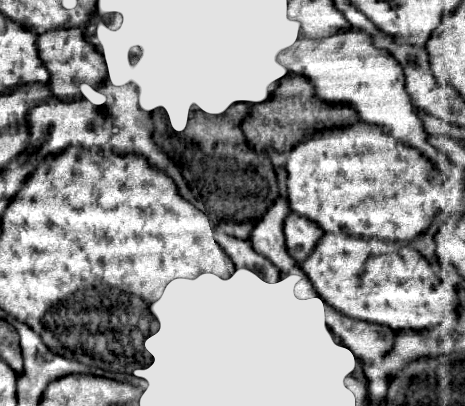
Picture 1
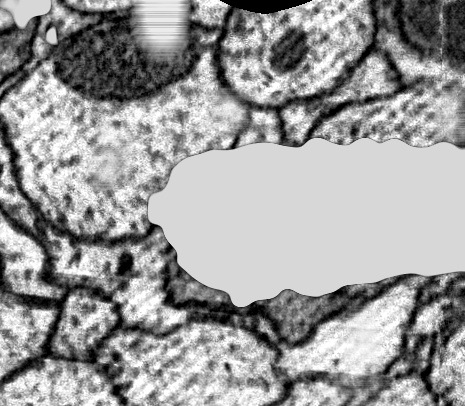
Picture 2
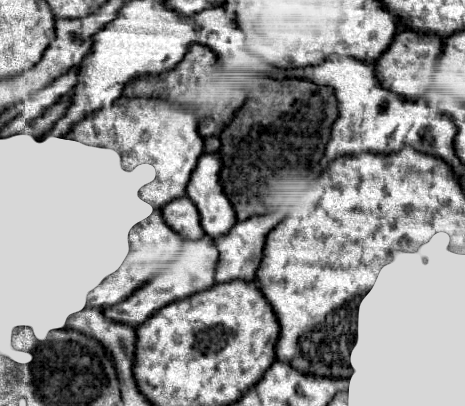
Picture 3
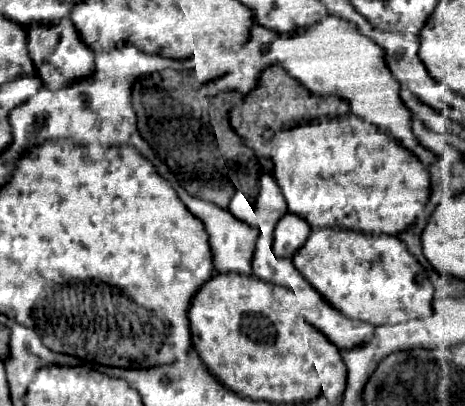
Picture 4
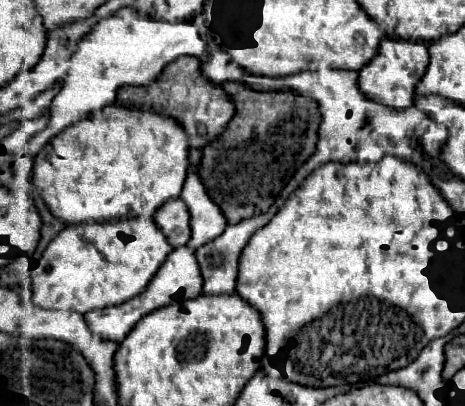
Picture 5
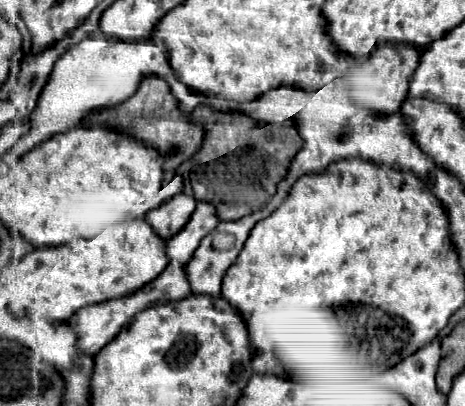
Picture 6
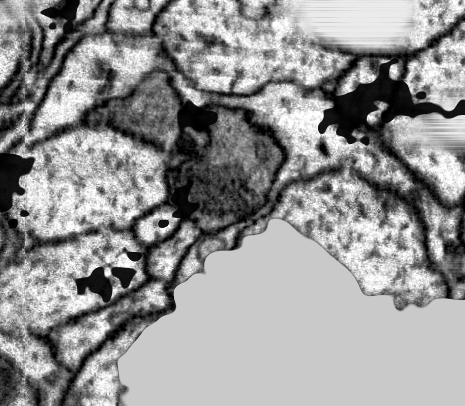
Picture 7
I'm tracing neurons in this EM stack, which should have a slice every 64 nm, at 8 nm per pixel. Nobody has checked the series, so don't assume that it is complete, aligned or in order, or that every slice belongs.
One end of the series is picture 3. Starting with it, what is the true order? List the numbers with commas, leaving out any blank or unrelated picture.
3, 4, 5, 1, 2, 6, 7

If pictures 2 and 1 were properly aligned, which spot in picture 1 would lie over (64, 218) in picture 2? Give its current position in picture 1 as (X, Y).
(58, 173)

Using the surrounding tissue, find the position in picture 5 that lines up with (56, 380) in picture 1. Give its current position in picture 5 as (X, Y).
(403, 394)

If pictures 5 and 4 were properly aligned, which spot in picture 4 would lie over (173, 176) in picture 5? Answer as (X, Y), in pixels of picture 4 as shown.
(295, 191)

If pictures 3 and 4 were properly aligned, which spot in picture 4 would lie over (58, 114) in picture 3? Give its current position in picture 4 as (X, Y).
(410, 129)

